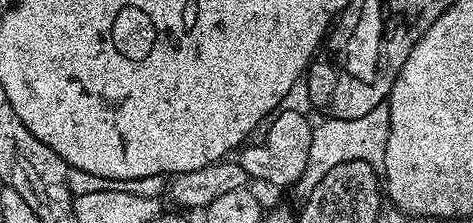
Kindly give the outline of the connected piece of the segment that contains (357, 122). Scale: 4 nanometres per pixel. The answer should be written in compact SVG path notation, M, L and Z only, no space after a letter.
M389 102L376 105L364 117L352 117L351 119L321 120L323 123L312 130L312 145L308 149L308 165L304 169L300 183L303 188L309 189L318 182L320 176L328 173L336 165L340 165L343 159L366 159L368 162L378 165L386 158L386 146L388 145L388 133L390 132L390 105Z

